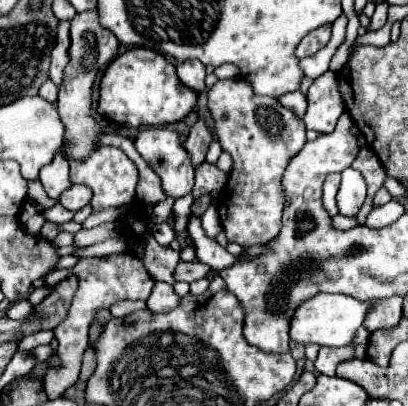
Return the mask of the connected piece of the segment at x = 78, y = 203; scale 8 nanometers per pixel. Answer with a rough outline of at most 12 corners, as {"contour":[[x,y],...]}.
{"contour":[[71,185],[61,193],[59,203],[79,211],[91,199],[91,189]]}

